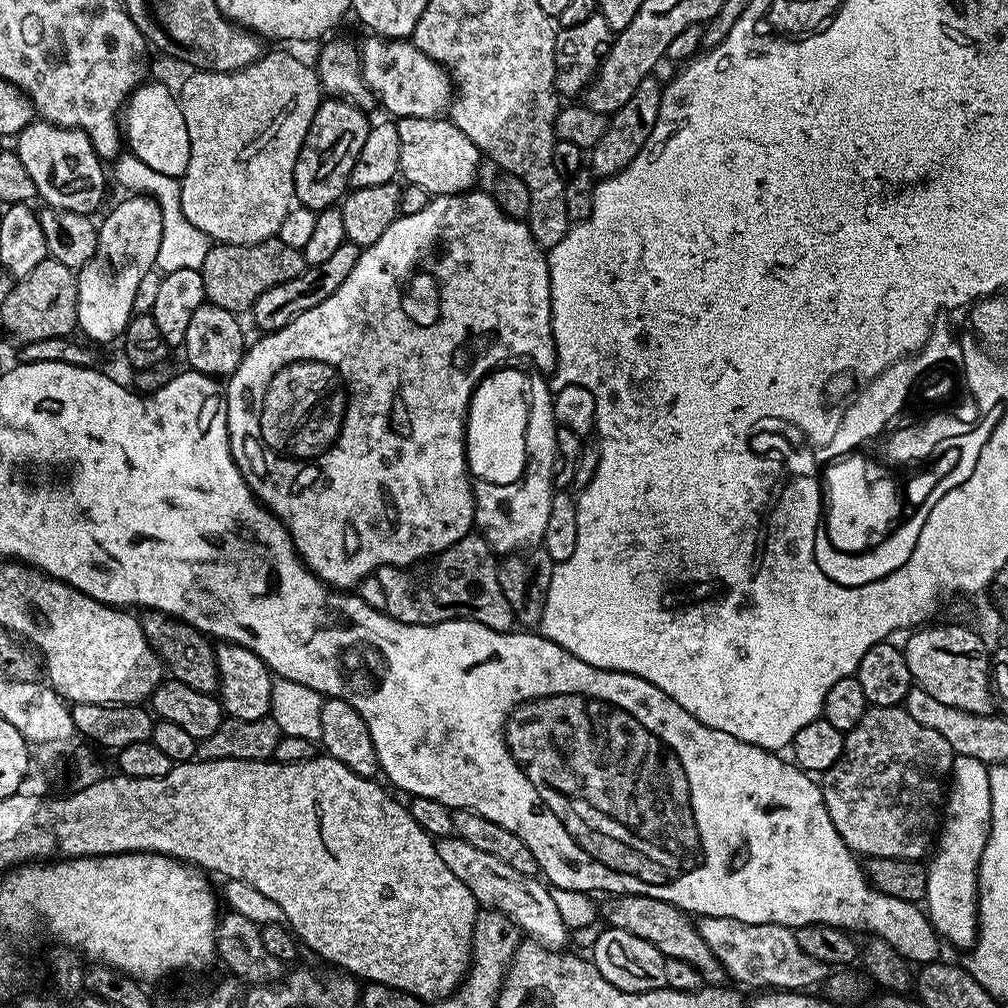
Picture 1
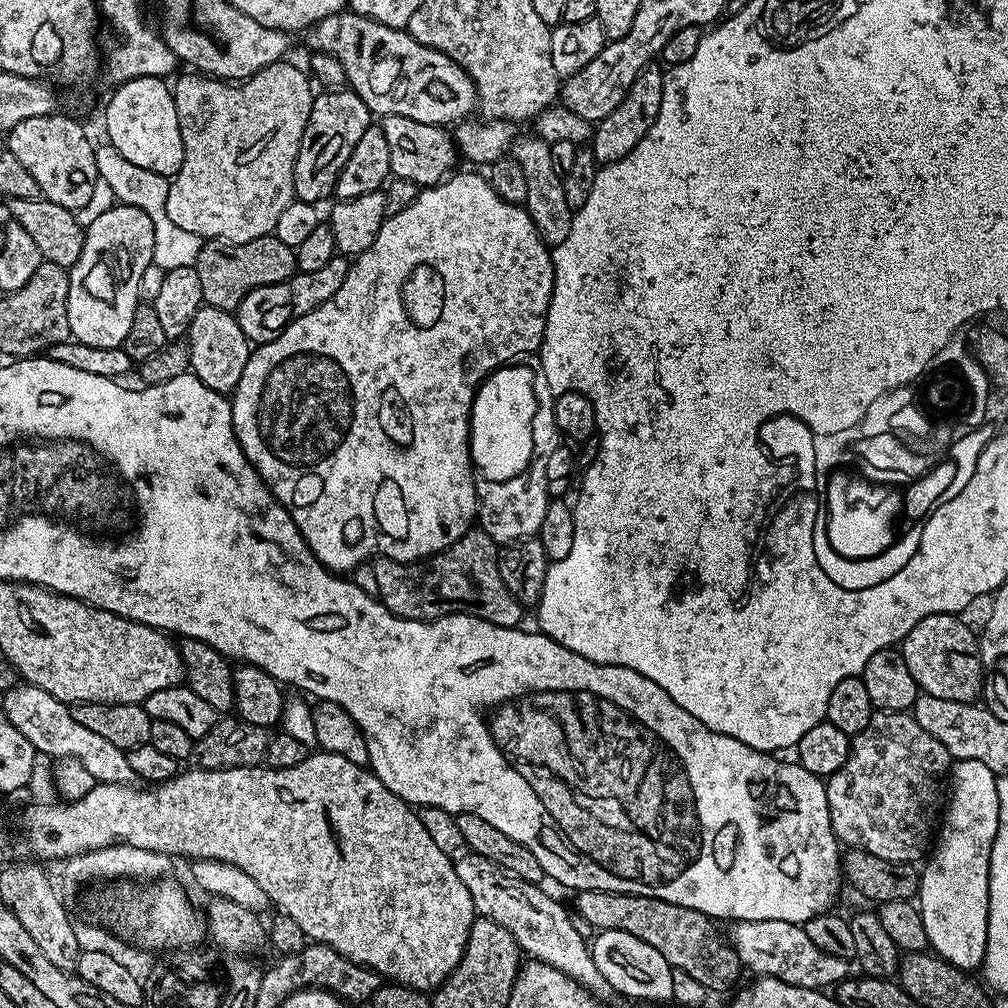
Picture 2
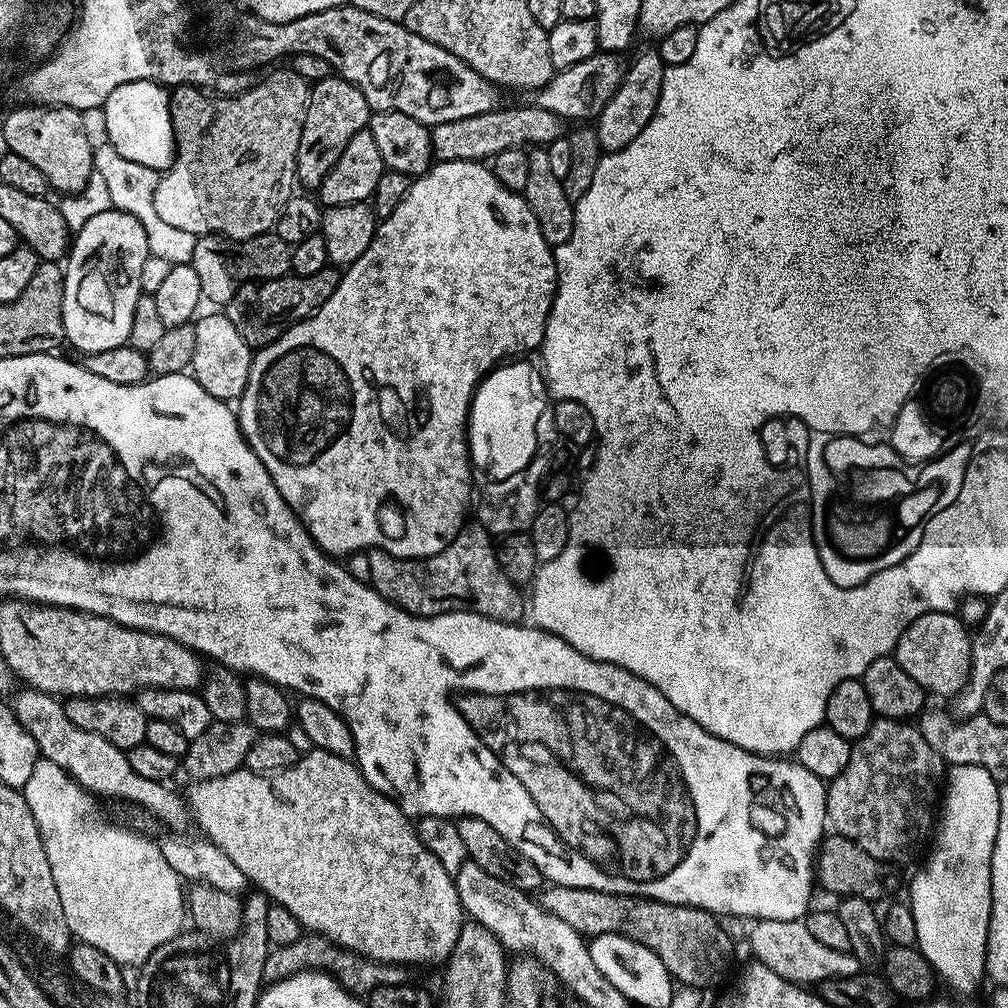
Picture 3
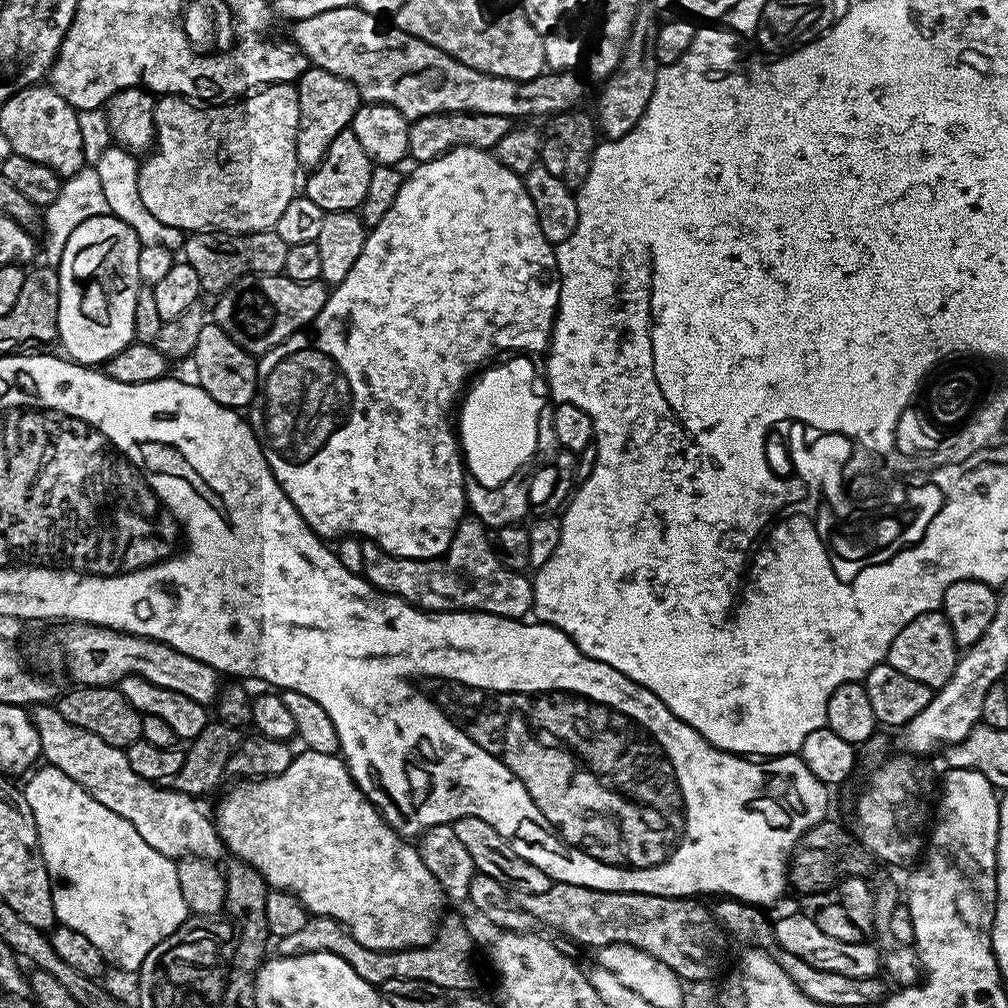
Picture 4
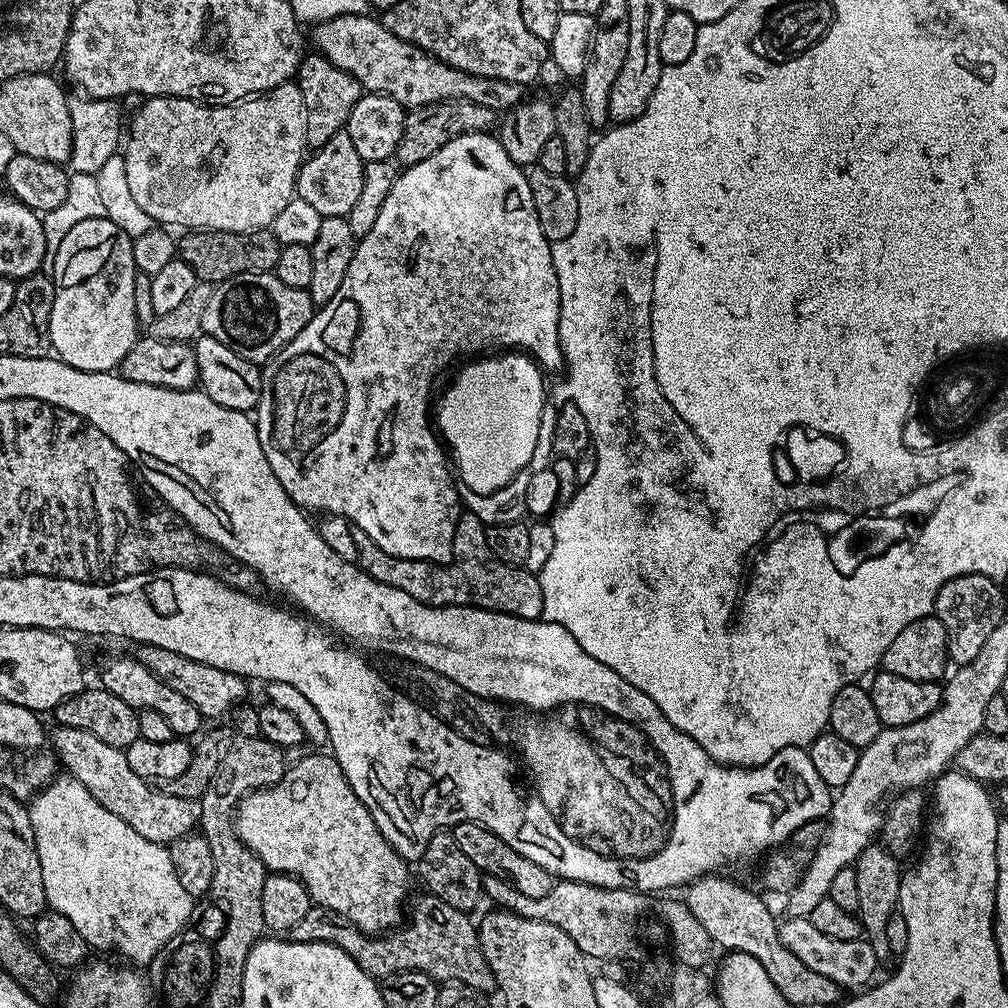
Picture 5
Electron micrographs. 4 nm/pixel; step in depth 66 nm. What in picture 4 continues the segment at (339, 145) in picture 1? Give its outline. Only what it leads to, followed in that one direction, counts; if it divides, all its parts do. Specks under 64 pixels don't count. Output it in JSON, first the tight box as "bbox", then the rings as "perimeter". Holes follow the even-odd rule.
{"bbox":[296,66,362,170],"perimeter":[[[315,66],[303,72],[298,81],[300,94],[300,129],[296,135],[296,158],[305,169],[311,170],[322,162],[330,142],[350,127],[356,112],[362,106],[360,91],[346,78],[330,74]]]}

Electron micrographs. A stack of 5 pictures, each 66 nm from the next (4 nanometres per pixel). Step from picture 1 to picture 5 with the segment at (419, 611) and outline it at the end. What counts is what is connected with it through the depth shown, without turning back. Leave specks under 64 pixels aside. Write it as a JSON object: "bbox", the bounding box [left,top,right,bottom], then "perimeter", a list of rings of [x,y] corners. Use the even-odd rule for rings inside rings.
{"bbox":[352,511,544,620],"perimeter":[[[461,511],[460,521],[454,530],[454,542],[452,543],[452,550],[455,555],[447,564],[433,564],[430,560],[411,560],[410,558],[398,558],[394,554],[386,554],[386,550],[382,550],[382,546],[378,546],[378,542],[374,542],[374,538],[370,538],[370,534],[366,534],[357,527],[352,528],[354,543],[357,546],[356,563],[359,564],[360,568],[366,574],[370,574],[370,578],[374,578],[386,586],[394,586],[394,590],[402,590],[418,602],[431,604],[433,608],[467,606],[469,608],[481,608],[487,612],[501,612],[507,616],[517,616],[523,620],[541,619],[544,595],[542,594],[539,575],[535,572],[526,571],[523,566],[507,564],[498,559],[494,550],[490,550],[490,546],[486,542],[487,533],[488,528],[473,512]]]}

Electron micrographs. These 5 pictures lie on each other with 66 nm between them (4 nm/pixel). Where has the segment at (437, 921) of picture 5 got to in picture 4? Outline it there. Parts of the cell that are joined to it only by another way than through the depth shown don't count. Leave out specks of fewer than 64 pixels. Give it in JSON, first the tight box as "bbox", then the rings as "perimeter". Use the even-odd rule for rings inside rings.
{"bbox":[274,916,476,994],"perimeter":[[[312,916],[294,934],[275,937],[274,950],[276,956],[297,956],[307,952],[333,952],[350,964],[358,978],[379,986],[394,978],[417,980],[436,988],[453,988],[460,994],[476,980],[476,972],[472,969],[472,936],[468,928],[456,916],[443,917],[434,939],[422,948],[403,948],[397,952],[379,952],[362,946],[336,920],[328,916]]]}

